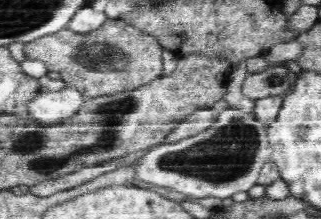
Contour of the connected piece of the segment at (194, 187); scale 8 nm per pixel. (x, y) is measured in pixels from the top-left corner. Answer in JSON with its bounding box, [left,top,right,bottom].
[134,106,272,198]

